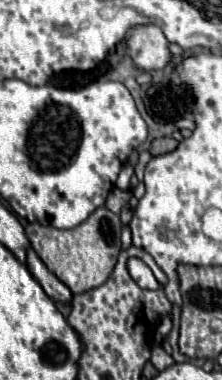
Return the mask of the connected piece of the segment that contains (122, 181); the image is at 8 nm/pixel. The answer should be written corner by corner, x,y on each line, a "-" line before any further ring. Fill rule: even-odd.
124,164
124,166
122,166
122,170
120,170
120,174
118,174
116,188
120,188
120,190
126,190
126,188
128,188
128,184
130,184
130,178
132,178
132,174
134,174
134,168
132,168
130,164

